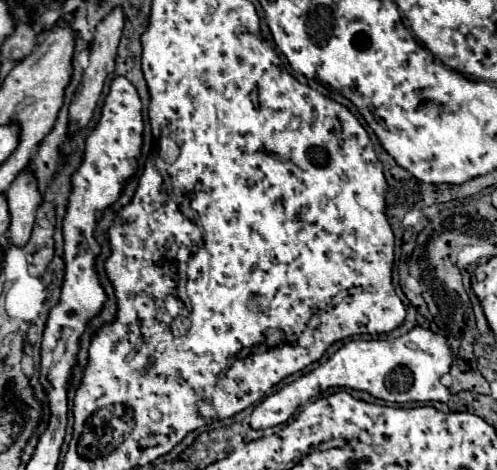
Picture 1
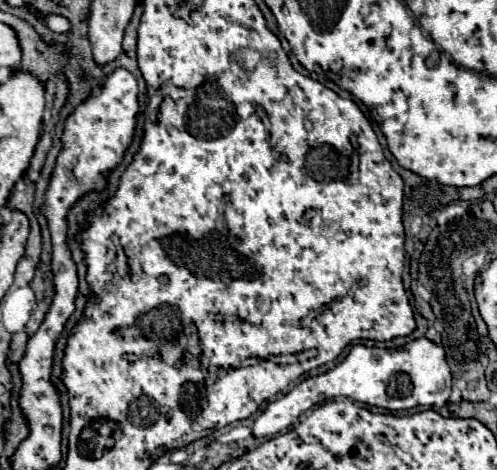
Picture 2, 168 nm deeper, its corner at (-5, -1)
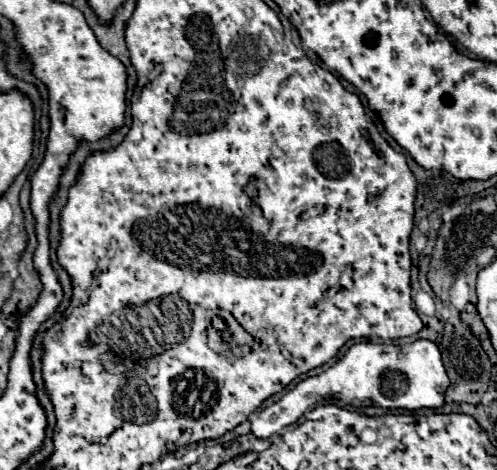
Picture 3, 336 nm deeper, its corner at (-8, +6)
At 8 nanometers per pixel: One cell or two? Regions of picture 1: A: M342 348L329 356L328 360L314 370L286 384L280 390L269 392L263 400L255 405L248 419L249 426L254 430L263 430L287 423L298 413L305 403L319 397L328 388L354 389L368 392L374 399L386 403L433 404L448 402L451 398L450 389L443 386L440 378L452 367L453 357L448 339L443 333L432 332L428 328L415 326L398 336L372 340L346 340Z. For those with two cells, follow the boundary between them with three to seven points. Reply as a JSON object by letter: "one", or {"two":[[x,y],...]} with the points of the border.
{"A":"one"}

